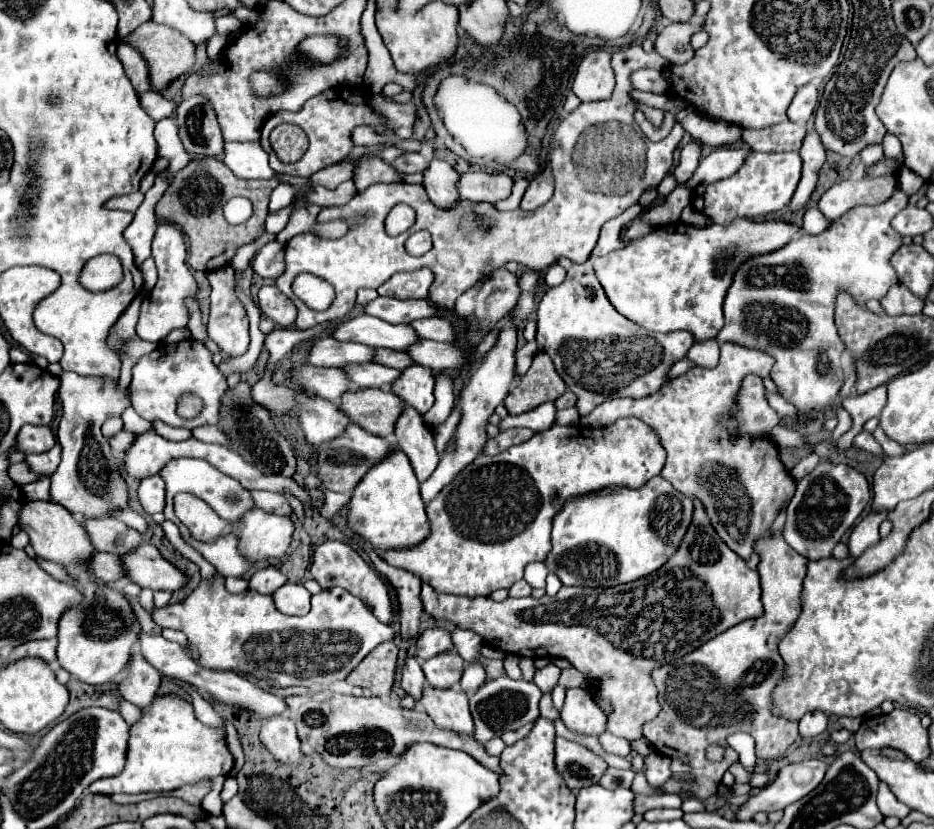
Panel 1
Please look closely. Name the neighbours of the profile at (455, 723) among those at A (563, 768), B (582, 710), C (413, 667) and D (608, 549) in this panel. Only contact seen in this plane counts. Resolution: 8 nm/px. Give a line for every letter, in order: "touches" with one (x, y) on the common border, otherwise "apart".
A: apart
B: apart
C: touches (421, 692)
D: apart

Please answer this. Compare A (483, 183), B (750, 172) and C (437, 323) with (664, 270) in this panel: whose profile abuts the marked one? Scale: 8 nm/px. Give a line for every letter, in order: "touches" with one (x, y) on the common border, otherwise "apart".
A: apart
B: touches (736, 218)
C: apart

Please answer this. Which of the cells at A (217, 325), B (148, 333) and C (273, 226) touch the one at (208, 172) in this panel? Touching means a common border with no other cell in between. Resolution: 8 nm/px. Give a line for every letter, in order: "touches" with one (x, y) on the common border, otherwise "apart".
A: touches (218, 268)
B: touches (184, 239)
C: touches (265, 221)

